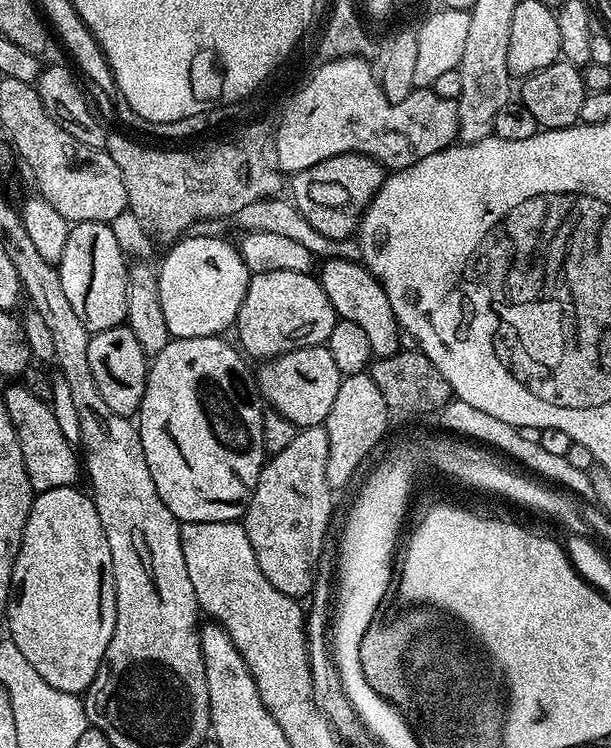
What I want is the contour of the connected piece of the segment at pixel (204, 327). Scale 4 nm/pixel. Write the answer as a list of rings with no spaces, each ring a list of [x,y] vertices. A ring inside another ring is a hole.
[[[185,235],[175,241],[167,249],[164,261],[158,265],[158,291],[161,295],[162,318],[166,318],[166,326],[172,338],[202,338],[203,336],[220,336],[231,329],[238,318],[238,310],[242,306],[242,298],[246,298],[246,290],[250,273],[246,262],[240,257],[239,247],[235,243],[227,244],[216,236]]]

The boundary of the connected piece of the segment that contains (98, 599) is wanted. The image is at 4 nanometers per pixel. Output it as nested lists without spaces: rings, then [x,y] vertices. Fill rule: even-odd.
[[[76,486],[55,488],[33,495],[30,514],[14,562],[12,594],[8,598],[6,619],[8,619],[7,635],[14,642],[14,646],[18,646],[18,650],[22,650],[26,662],[30,662],[30,666],[34,666],[34,670],[38,670],[38,674],[42,674],[42,678],[46,678],[46,682],[50,682],[50,686],[54,686],[54,690],[83,694],[94,682],[102,658],[106,654],[106,646],[110,646],[110,638],[114,634],[114,622],[116,621],[116,595],[114,594],[114,570],[110,562],[110,546],[106,542],[106,530],[102,530],[102,522],[98,519],[98,510],[94,506],[91,495],[87,491],[79,492],[78,489],[79,487]]]

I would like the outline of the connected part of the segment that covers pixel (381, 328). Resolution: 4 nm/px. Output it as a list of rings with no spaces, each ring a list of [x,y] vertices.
[[[328,260],[325,264],[323,261],[318,268],[322,290],[326,290],[326,298],[330,298],[330,306],[334,306],[339,319],[354,322],[366,333],[373,357],[393,355],[402,348],[402,329],[398,318],[394,318],[390,298],[386,298],[386,290],[376,281],[374,274],[370,274],[363,263],[353,260]]]

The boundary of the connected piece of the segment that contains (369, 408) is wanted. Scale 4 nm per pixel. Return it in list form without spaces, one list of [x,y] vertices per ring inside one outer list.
[[[367,371],[341,379],[334,406],[326,414],[322,427],[330,438],[330,454],[326,458],[326,482],[334,490],[348,484],[348,479],[356,472],[356,467],[371,454],[372,448],[380,444],[380,439],[388,432],[390,409],[383,398],[374,378]]]

